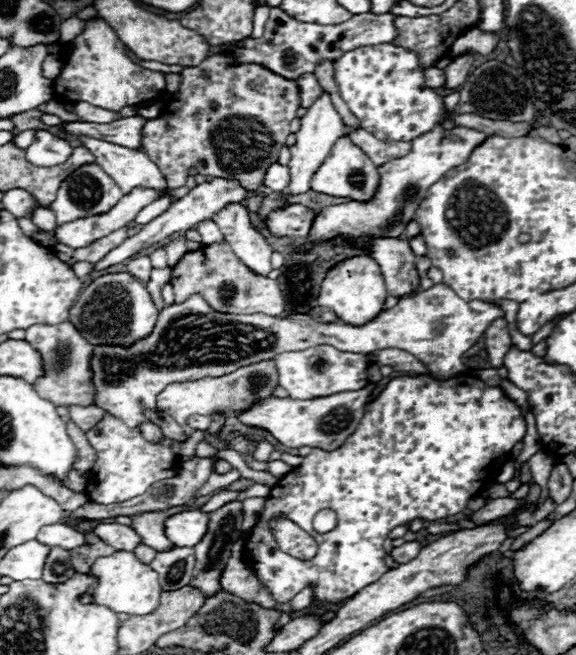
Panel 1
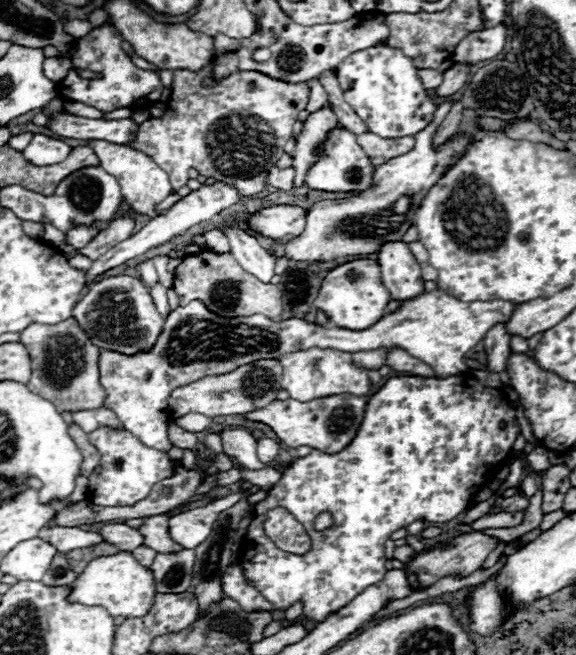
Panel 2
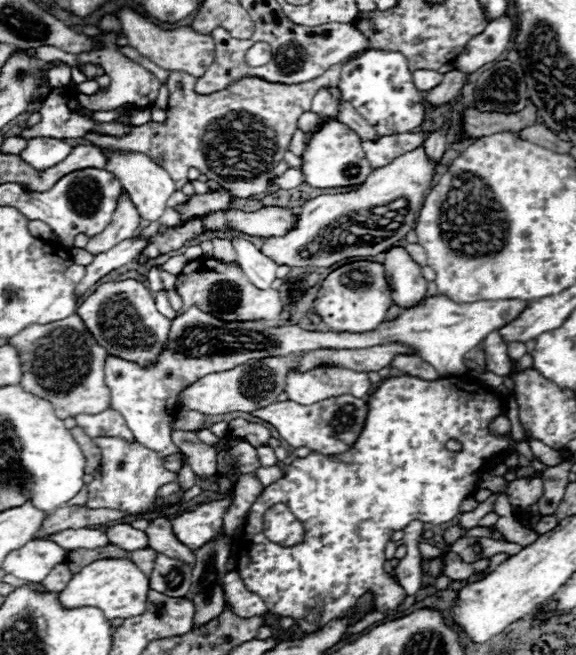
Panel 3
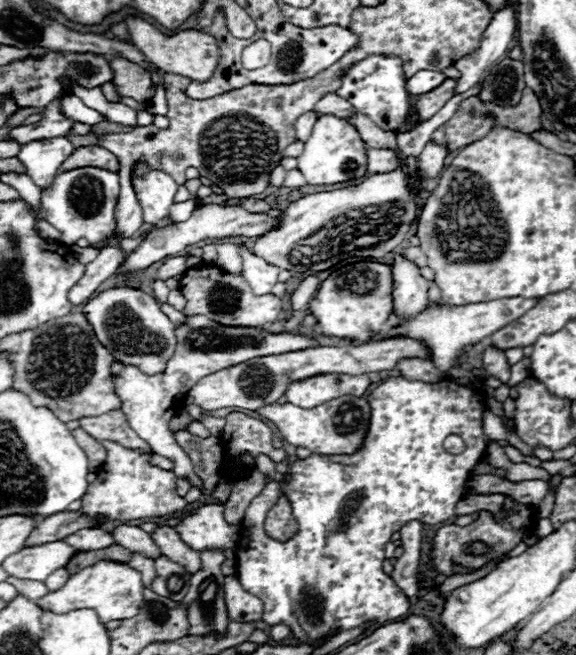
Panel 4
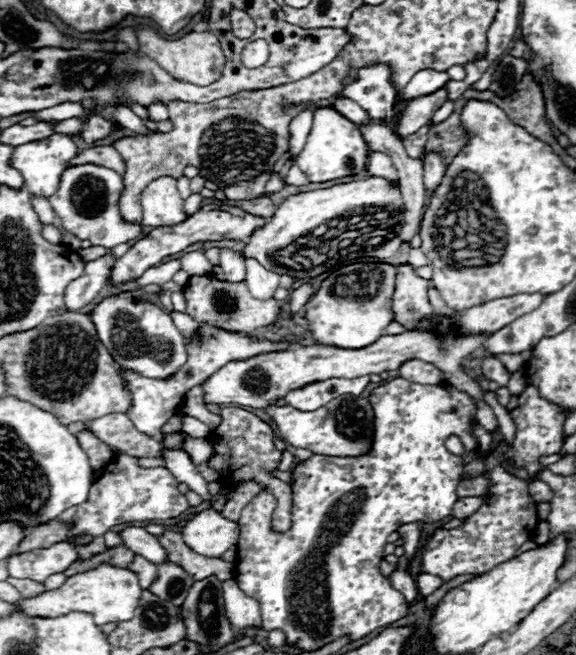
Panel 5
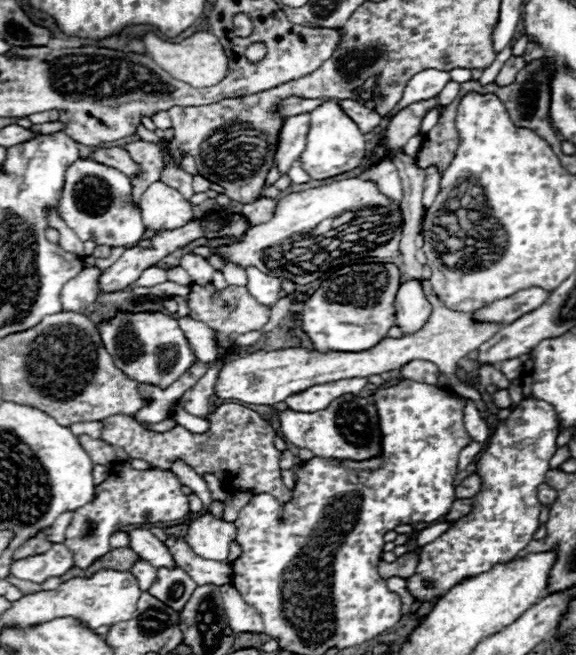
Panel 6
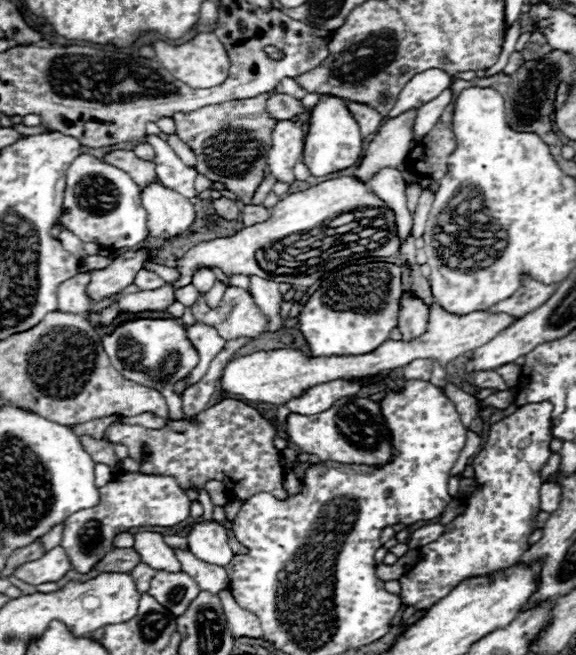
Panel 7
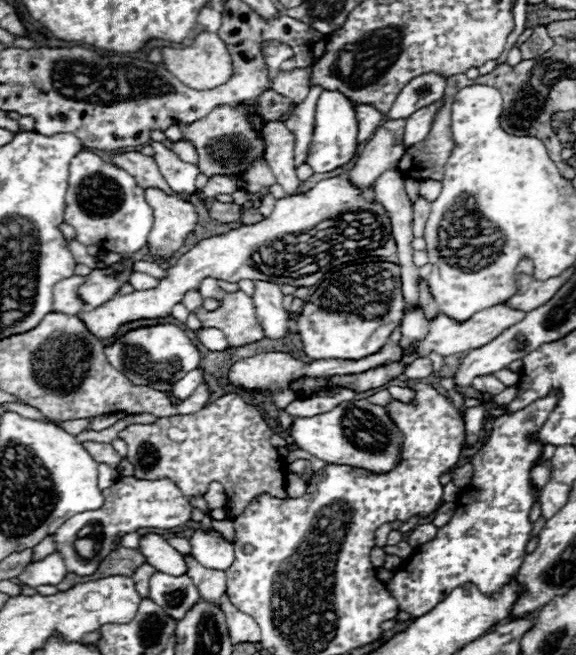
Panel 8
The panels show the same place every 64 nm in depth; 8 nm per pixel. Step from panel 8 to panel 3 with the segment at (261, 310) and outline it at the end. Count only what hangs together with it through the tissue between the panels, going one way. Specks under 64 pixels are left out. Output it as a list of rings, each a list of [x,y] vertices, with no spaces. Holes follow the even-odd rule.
[[[234,238],[232,244],[236,246],[240,268],[250,278],[250,282],[260,290],[270,288],[270,284],[276,280],[276,262],[264,258],[264,254],[260,254],[260,250],[244,238]]]

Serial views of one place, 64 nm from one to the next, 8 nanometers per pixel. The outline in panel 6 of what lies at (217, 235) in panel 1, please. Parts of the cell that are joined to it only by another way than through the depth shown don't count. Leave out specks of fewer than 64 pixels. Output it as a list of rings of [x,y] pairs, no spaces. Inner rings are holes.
[[[224,266],[222,268],[222,274],[224,274],[224,278],[226,278],[226,282],[230,284],[230,286],[246,286],[248,284],[248,278],[246,278],[246,272],[244,270],[240,270],[238,266]]]

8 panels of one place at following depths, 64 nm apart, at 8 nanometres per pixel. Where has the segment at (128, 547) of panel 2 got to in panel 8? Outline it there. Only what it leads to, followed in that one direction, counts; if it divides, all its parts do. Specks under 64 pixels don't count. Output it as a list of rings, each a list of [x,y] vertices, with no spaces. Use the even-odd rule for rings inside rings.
[[[146,534],[144,542],[140,546],[140,552],[146,556],[148,564],[156,566],[158,572],[172,574],[172,576],[182,576],[188,570],[188,566],[184,562],[184,556],[178,550],[174,550],[158,534]]]

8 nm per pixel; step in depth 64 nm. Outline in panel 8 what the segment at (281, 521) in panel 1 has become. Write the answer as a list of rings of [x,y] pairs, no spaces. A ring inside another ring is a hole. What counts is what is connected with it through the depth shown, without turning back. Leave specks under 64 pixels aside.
[[[224,394],[222,398],[218,398],[218,400],[214,402],[214,408],[204,408],[204,410],[198,410],[196,414],[186,414],[186,416],[182,416],[182,414],[166,416],[166,418],[158,418],[154,424],[132,424],[132,426],[124,428],[118,436],[128,444],[128,456],[126,456],[126,458],[128,458],[128,462],[134,464],[134,476],[140,478],[140,480],[164,480],[164,478],[168,478],[170,482],[174,482],[174,484],[180,488],[180,492],[182,492],[186,498],[204,496],[206,490],[208,490],[208,484],[210,484],[210,482],[220,482],[220,484],[224,486],[224,492],[226,492],[226,504],[224,504],[226,520],[234,520],[236,516],[240,516],[240,514],[244,512],[244,508],[246,508],[254,498],[258,498],[260,494],[270,494],[270,496],[274,496],[274,498],[282,498],[282,500],[288,498],[288,494],[286,494],[286,486],[284,486],[286,476],[284,476],[284,470],[280,470],[280,468],[284,466],[284,460],[282,460],[282,456],[276,452],[276,448],[270,444],[272,428],[264,422],[264,418],[260,416],[260,412],[258,412],[256,408],[248,408],[246,402],[244,402],[238,394]]]

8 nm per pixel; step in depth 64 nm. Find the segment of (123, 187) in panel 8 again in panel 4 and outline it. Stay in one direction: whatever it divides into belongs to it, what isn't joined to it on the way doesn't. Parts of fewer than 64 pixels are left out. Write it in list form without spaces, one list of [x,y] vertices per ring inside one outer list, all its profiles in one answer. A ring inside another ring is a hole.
[[[76,168],[62,172],[52,190],[42,192],[42,212],[36,214],[36,218],[48,220],[54,228],[60,230],[60,242],[72,244],[80,238],[86,238],[90,246],[118,246],[122,238],[116,236],[116,202],[120,194],[120,178],[116,172],[104,170],[104,168]]]

